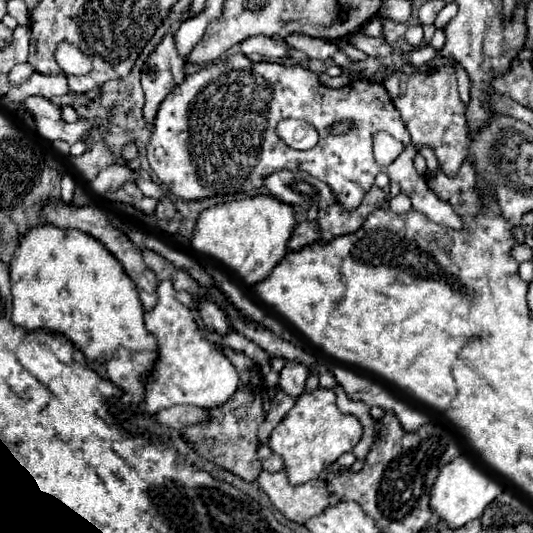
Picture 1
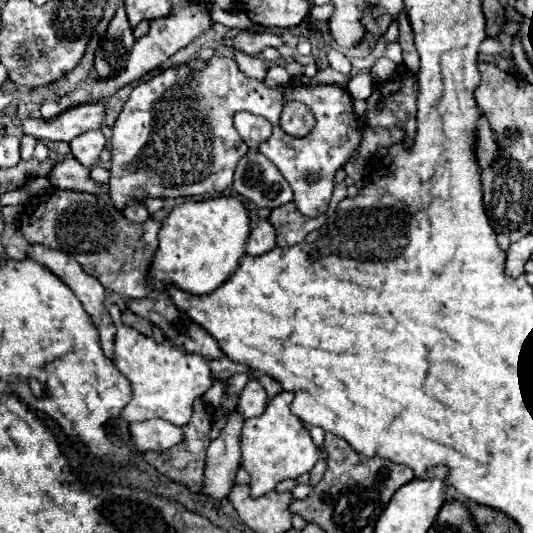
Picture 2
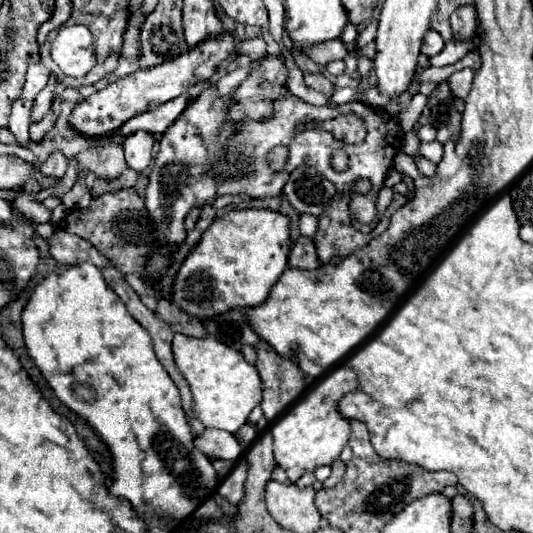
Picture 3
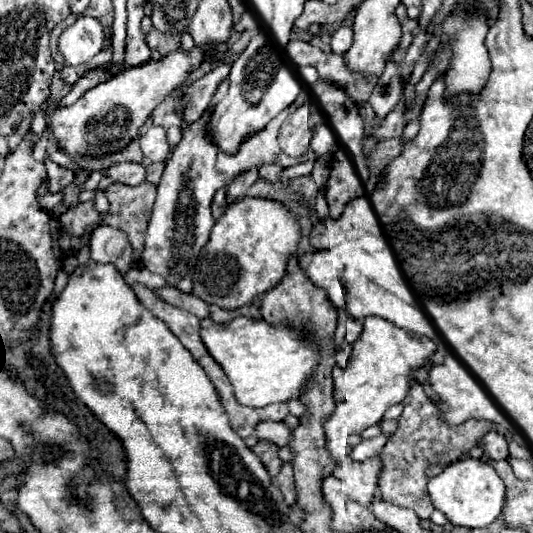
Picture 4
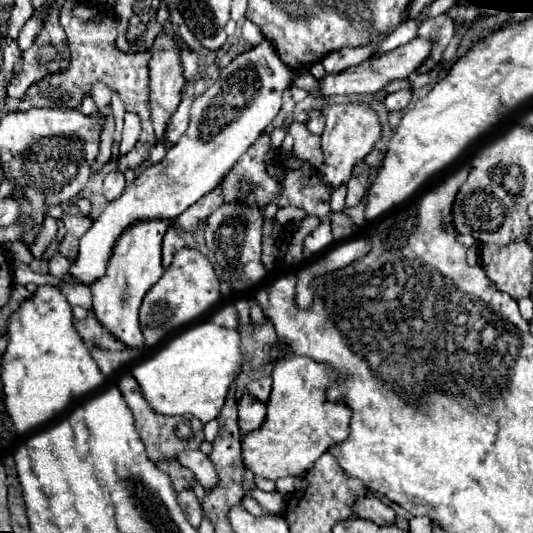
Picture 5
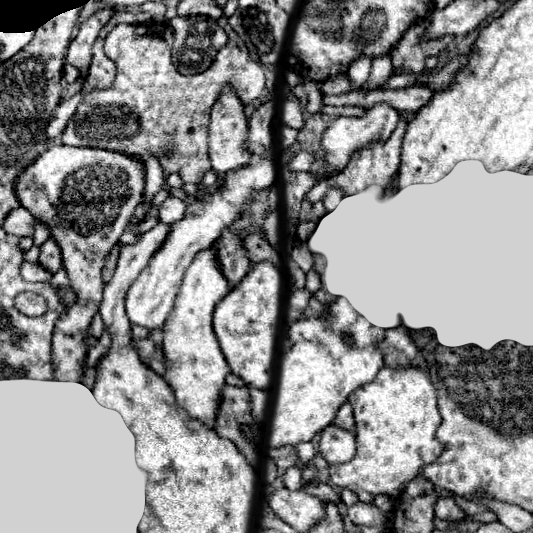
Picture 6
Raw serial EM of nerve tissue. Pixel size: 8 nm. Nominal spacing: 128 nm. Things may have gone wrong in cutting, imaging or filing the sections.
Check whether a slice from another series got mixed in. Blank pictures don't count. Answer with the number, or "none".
none

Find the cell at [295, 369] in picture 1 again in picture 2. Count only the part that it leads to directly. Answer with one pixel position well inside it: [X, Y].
[253, 401]

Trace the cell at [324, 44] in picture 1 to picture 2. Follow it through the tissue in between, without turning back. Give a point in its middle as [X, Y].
[240, 22]

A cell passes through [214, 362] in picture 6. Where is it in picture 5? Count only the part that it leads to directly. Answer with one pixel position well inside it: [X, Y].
[136, 266]

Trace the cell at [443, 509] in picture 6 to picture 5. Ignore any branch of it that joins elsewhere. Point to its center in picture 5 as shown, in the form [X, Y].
[380, 514]

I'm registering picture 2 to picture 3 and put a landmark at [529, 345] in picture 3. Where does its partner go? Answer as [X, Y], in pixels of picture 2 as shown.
[501, 349]

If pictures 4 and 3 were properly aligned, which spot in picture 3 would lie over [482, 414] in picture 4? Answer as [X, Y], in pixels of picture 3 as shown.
[435, 467]

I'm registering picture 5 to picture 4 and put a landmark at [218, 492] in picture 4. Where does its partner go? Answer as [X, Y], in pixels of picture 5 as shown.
[115, 500]

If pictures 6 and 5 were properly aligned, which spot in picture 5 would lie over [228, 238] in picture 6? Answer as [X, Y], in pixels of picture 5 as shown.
[166, 230]

